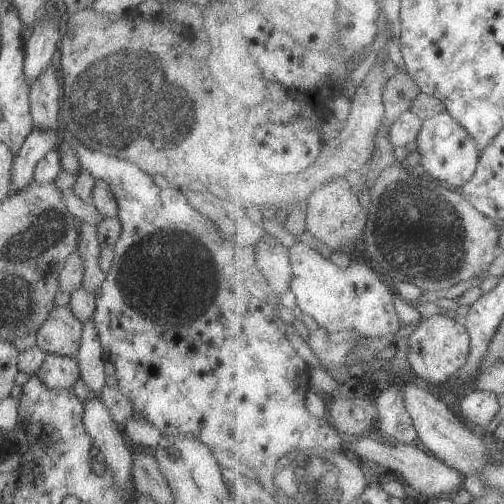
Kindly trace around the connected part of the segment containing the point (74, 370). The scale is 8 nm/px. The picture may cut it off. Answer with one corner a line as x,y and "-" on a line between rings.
48,353
35,376
50,389
70,389
80,377
79,365
72,357

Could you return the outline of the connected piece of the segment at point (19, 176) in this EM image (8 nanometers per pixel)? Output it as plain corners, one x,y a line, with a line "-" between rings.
62,127
54,131
34,129
24,140
19,150
13,156
11,163
10,195
24,191
33,182
33,175
38,162
62,142
59,134

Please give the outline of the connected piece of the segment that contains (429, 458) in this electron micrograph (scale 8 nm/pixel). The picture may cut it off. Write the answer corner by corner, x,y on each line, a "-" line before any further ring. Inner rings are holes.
360,435
351,439
351,441
353,442
355,456
382,465
398,476
404,476
404,484
410,482
422,496
434,496
439,499
438,496
442,496
442,494
452,492
456,488
462,489
464,482
466,482
466,474
444,463
440,458
430,453
421,443
399,443
396,446
390,446
390,444
382,444
379,435

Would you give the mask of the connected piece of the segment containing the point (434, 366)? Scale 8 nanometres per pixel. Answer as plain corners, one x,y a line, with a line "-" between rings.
455,315
426,317
410,333
409,362
416,377
423,377
432,385
446,385
469,362
472,338
465,321

